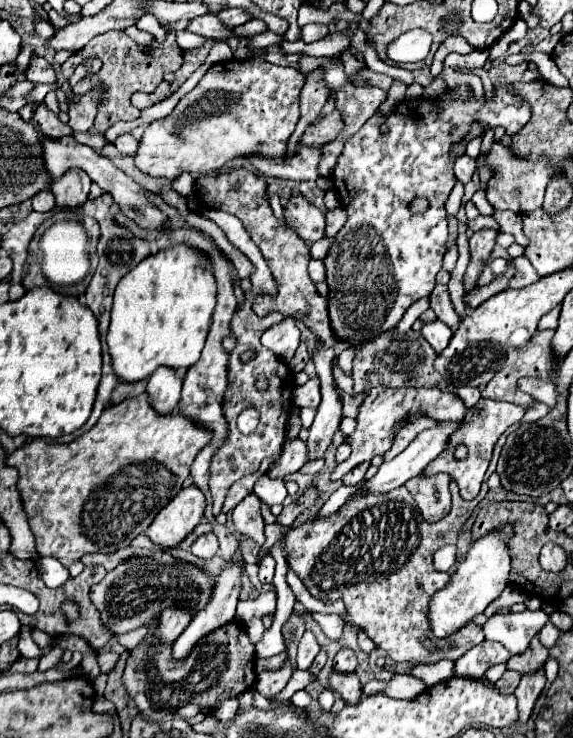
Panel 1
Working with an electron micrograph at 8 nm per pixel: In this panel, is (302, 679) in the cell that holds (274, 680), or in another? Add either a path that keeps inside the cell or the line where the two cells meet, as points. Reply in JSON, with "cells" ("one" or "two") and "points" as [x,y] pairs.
{"cells":"two","points":[[269,698],[273,697],[274,695],[278,695],[286,687],[289,680],[292,677],[293,672]]}

